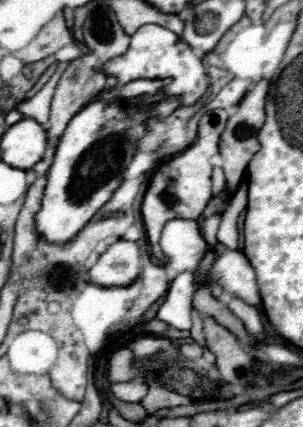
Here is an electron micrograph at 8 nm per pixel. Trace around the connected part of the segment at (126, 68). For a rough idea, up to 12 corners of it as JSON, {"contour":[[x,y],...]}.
{"contour":[[158,24],[140,26],[124,54],[100,68],[118,84],[170,80],[142,106],[208,90],[198,56]]}

